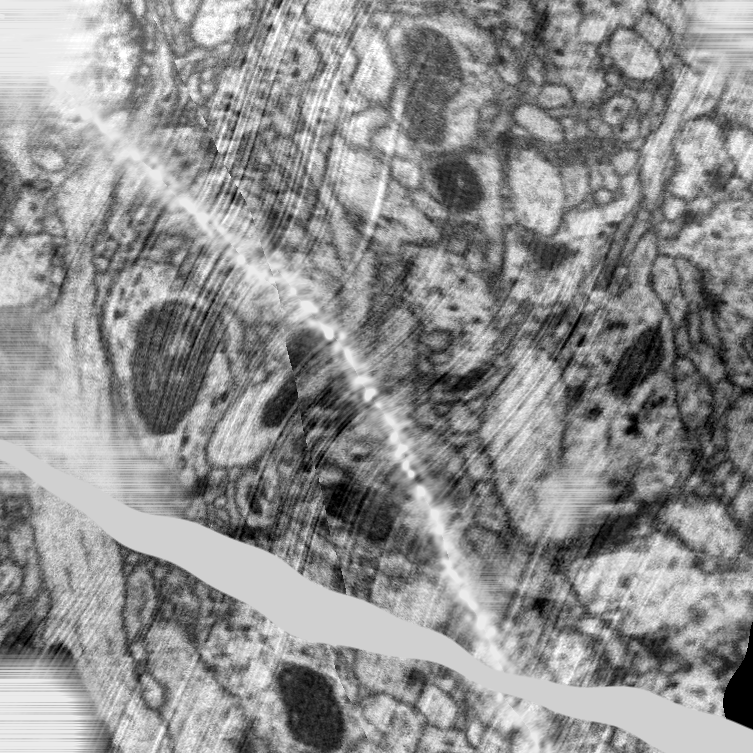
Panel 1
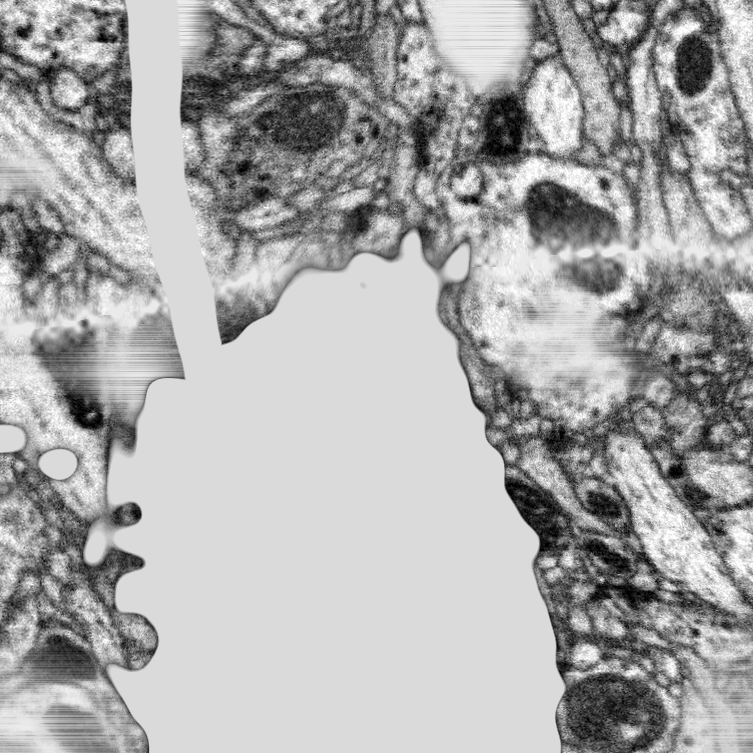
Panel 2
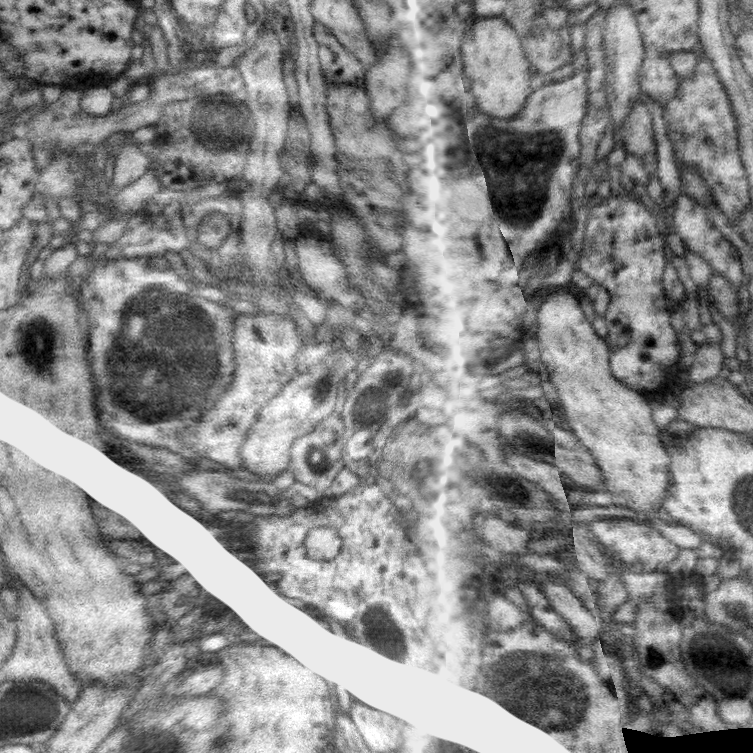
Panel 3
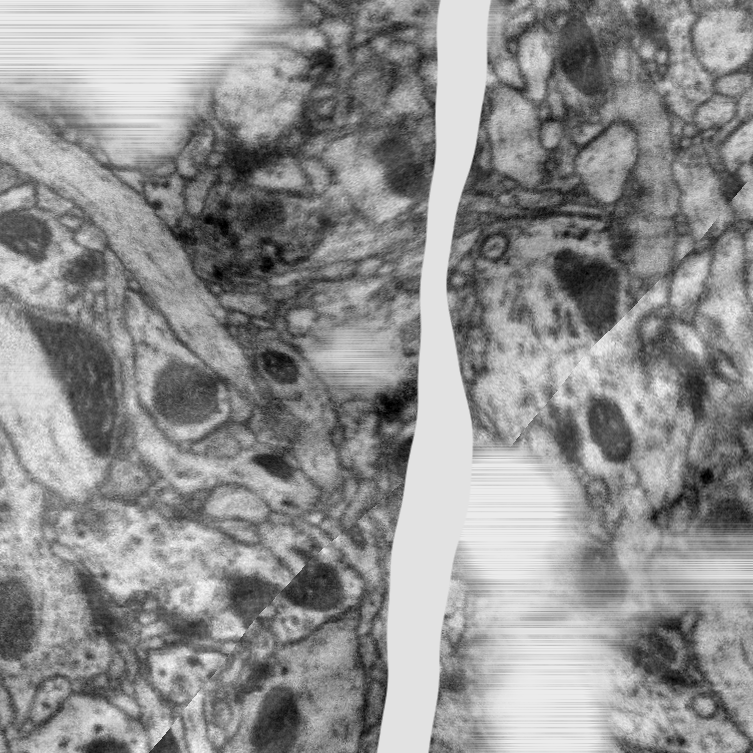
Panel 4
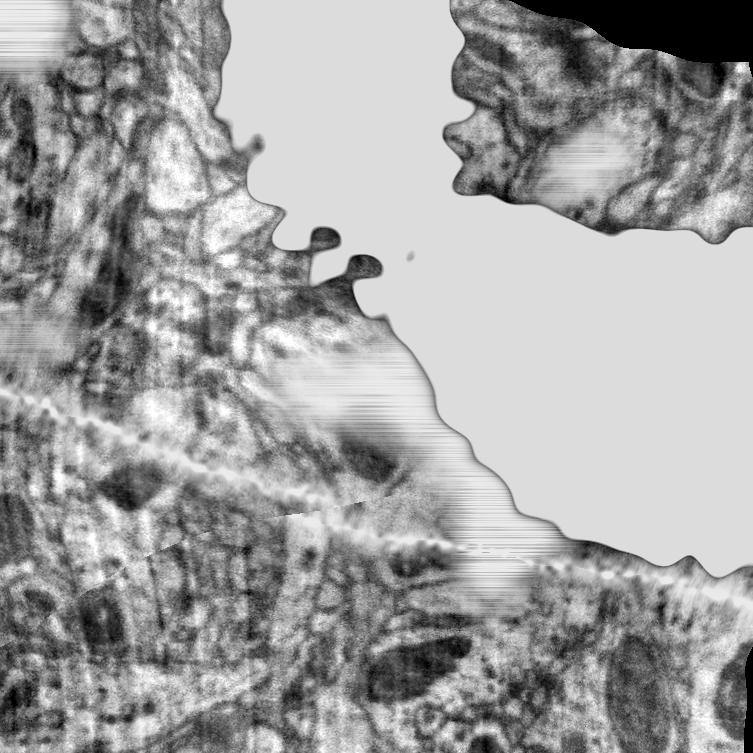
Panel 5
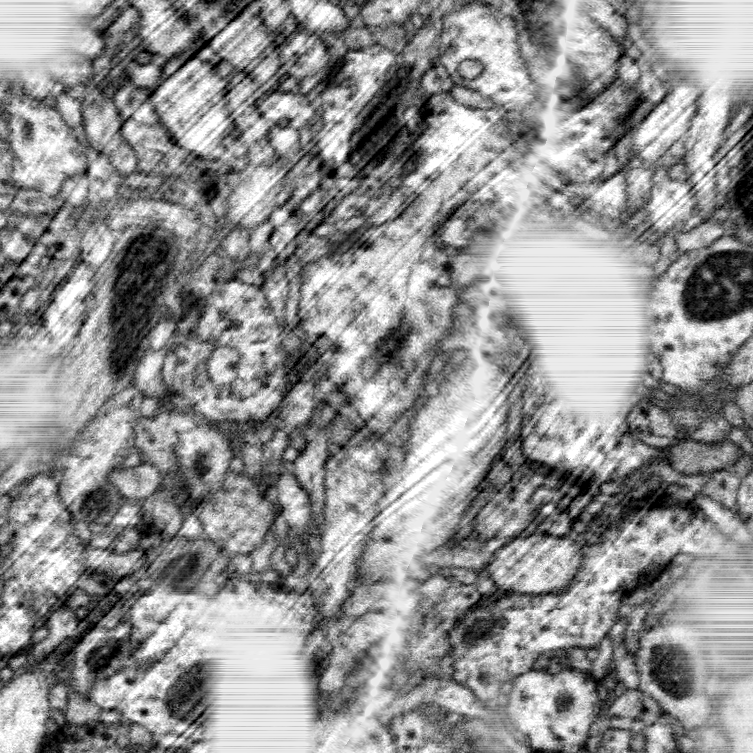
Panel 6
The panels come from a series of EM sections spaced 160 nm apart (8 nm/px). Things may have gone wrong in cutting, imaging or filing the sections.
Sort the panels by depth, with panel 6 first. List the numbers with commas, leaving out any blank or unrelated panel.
6, 5, 4, 2, 3, 1

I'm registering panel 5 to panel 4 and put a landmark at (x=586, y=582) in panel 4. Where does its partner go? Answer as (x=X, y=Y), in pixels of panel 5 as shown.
(x=132, y=631)

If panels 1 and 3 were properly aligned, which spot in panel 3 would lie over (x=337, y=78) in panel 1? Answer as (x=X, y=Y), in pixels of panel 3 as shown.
(x=349, y=72)

